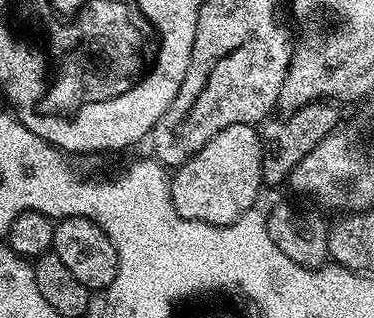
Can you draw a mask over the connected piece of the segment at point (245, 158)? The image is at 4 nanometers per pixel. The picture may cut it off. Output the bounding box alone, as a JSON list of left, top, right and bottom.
[171,125,264,224]

